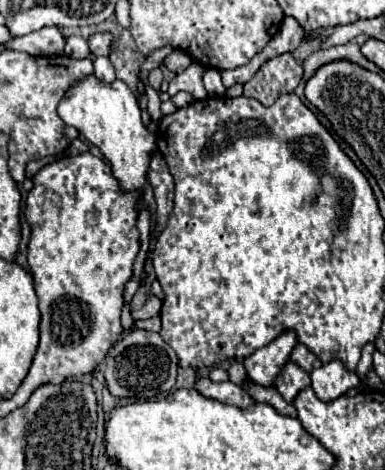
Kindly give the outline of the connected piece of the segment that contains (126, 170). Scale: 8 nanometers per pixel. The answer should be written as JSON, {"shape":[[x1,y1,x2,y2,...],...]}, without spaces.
{"shape":[[88,76,84,82,78,82,74,88,70,88,60,100,58,116,100,148,112,166,112,176,118,180,124,192,136,192,146,184,150,156,152,150,156,150,156,138,142,124,138,100,122,80,116,78,114,82,106,84,96,76]]}

